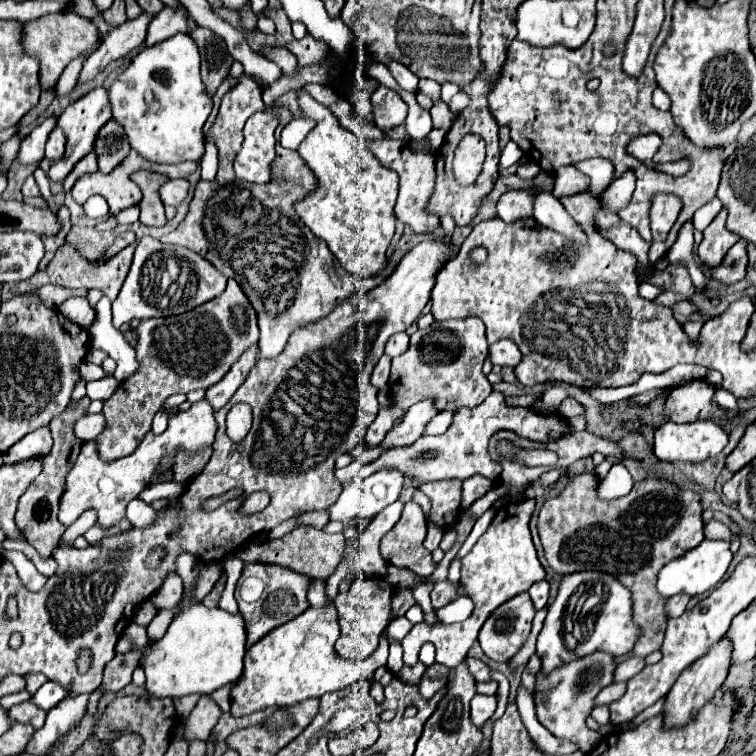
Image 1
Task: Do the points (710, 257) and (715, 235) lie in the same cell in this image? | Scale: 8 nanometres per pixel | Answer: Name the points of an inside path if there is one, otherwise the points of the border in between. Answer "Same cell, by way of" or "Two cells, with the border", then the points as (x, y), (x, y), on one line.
Same cell, by way of (714, 257)

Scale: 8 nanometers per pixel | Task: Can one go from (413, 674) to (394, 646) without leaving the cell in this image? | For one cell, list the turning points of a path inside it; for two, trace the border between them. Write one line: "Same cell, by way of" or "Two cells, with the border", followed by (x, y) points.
Two cells, with the border (395, 675), (398, 674), (400, 670), (402, 670), (402, 666), (404, 666), (404, 664)

